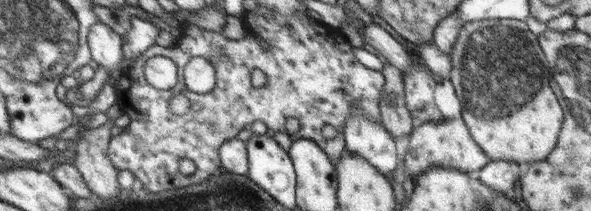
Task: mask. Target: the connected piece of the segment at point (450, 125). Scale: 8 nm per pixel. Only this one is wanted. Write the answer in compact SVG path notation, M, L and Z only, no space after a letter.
M444 118L440 121L415 124L409 138L409 148L402 162L409 168L413 180L422 176L427 168L435 167L459 169L469 176L477 177L477 174L492 161L486 155L486 151L475 142L469 127L462 118Z

